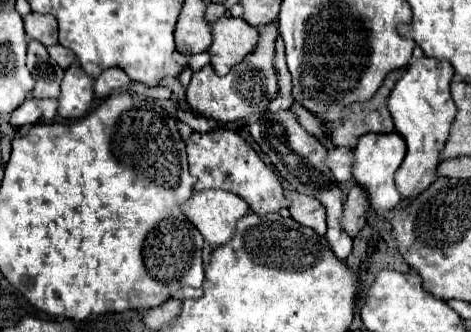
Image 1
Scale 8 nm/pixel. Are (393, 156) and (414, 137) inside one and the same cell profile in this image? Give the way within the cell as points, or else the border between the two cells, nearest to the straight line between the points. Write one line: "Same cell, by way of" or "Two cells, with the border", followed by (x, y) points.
Two cells, with the border (395, 131), (399, 133), (399, 136), (403, 137), (406, 144), (405, 159), (395, 174), (395, 184), (404, 198)

